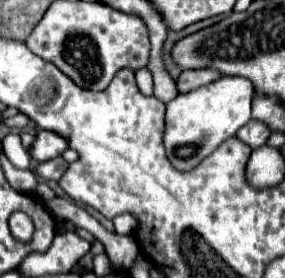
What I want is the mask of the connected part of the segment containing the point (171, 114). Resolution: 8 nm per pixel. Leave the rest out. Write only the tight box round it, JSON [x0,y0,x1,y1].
[164,76,254,168]

